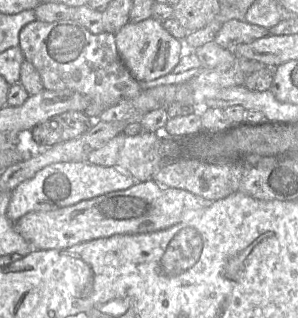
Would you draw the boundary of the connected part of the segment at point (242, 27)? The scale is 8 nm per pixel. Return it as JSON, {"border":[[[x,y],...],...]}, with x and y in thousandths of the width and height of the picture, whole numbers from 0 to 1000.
{"border":[[[765,60],[728,101],[718,132],[745,151],[782,154],[795,142],[836,135],[903,107],[896,88],[839,75],[829,66]]]}

